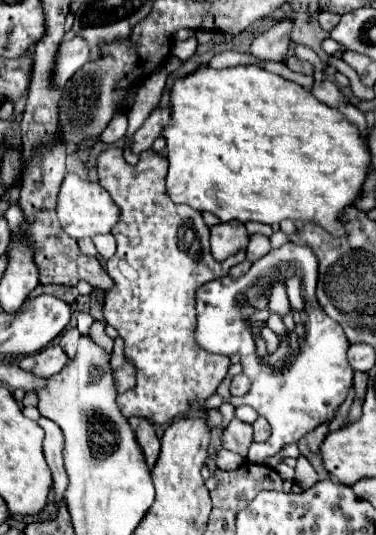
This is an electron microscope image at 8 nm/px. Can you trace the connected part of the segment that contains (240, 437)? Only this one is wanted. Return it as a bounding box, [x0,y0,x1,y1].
[223,418,253,458]

